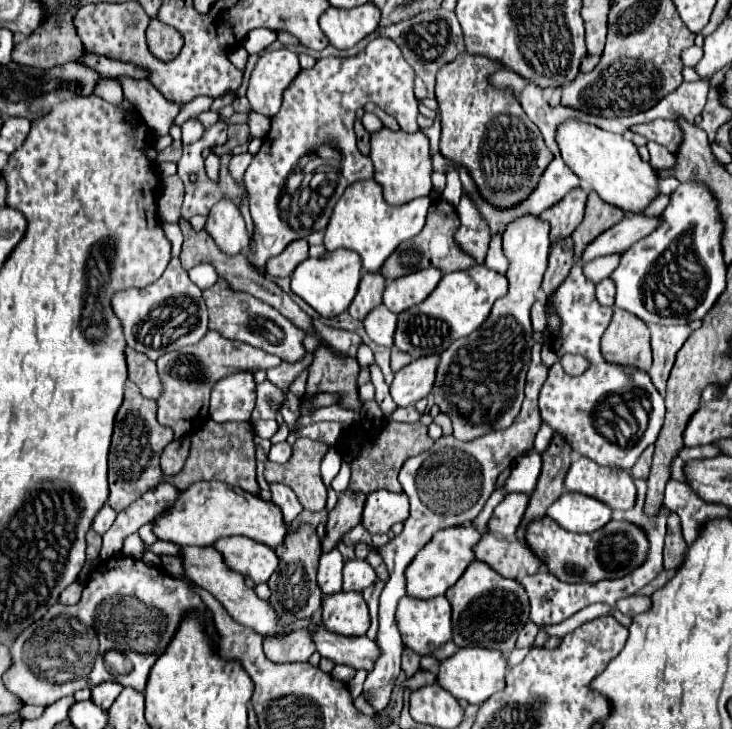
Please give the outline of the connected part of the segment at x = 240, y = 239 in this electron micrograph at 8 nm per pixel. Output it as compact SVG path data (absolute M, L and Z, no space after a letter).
M220 200L206 218L206 234L216 242L216 246L228 254L236 256L250 244L246 224L240 210L230 200Z

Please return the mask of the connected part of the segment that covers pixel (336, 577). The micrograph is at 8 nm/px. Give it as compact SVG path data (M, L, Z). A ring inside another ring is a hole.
M332 548L330 552L324 552L320 556L318 584L324 592L324 596L342 590L342 568L344 568L344 560L342 560L342 554L338 552L338 548Z

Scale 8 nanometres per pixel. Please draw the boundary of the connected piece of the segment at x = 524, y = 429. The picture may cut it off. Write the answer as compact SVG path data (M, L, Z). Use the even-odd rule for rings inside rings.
M536 344L532 348L532 364L528 370L528 382L526 382L526 398L522 404L522 410L514 424L504 430L488 432L486 436L472 440L472 442L460 442L454 436L442 436L438 438L430 450L408 458L400 470L400 484L402 490L410 498L410 518L404 522L404 530L400 536L390 540L386 546L378 548L384 564L388 566L390 578L386 580L382 594L380 594L380 628L376 636L378 648L382 648L382 656L374 662L372 672L368 672L364 682L364 696L374 706L376 712L384 710L388 706L392 688L396 684L396 678L400 674L400 654L402 654L402 636L396 626L396 604L406 594L404 592L404 570L414 560L414 556L430 542L432 534L450 528L472 522L490 494L494 492L494 484L498 474L510 466L518 456L522 456L528 448L534 446L534 436L542 424L540 412L538 412L538 392L548 376L548 368L542 364L540 358L542 344Z

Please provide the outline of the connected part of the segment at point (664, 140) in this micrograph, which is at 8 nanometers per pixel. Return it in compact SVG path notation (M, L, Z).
M654 120L648 124L640 124L640 126L634 126L632 132L644 136L646 140L666 146L668 152L672 154L678 152L678 144L682 142L682 130L672 120Z

